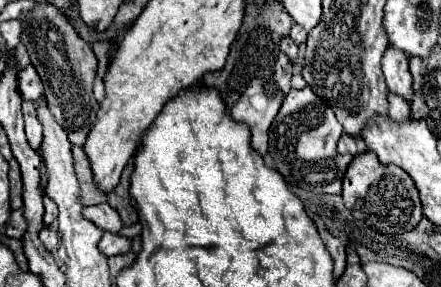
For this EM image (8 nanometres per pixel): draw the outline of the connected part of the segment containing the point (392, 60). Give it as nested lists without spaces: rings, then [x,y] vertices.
[[[389,47],[383,55],[383,75],[387,79],[387,87],[391,93],[403,97],[405,101],[411,101],[413,91],[413,77],[409,71],[409,59],[403,55],[403,51],[395,51],[395,47]]]

